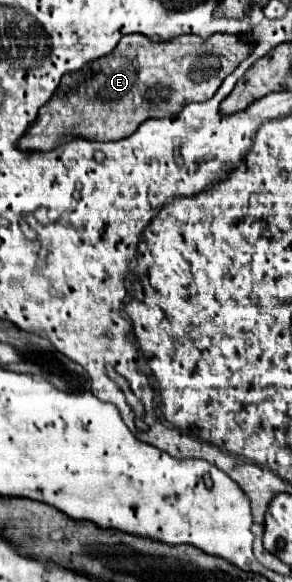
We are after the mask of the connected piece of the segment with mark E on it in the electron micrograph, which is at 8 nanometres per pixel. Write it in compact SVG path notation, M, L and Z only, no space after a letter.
M143 34L125 36L119 40L111 54L63 76L57 94L39 110L37 120L33 126L29 126L19 146L25 150L51 150L63 140L71 140L73 136L83 136L87 140L127 138L149 118L165 118L169 114L177 114L189 102L205 102L213 98L221 82L235 70L241 60L251 54L251 50L253 42L243 42L237 34L213 34L205 42L191 42L185 36L167 42L153 42Z

